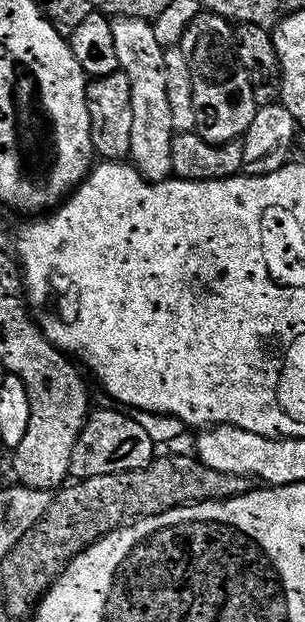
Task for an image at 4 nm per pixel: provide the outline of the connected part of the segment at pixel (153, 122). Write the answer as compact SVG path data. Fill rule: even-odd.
M115 17L112 36L116 36L116 53L120 56L120 67L132 88L132 148L129 161L149 182L164 182L173 175L172 144L176 133L172 124L172 104L168 104L168 76L166 75L166 50L156 40L153 25L145 18Z

